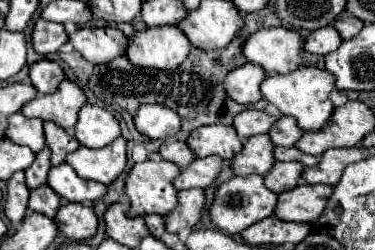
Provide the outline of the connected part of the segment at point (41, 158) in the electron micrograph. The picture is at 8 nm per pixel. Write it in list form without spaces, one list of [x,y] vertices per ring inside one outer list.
[[[42,148],[42,152],[36,152],[34,164],[26,168],[26,186],[38,188],[46,184],[46,174],[50,170],[50,148]]]

